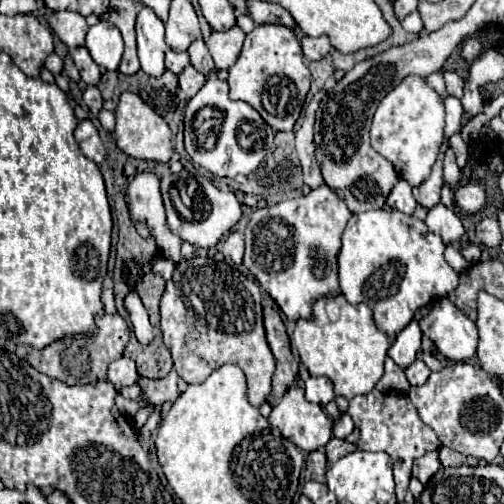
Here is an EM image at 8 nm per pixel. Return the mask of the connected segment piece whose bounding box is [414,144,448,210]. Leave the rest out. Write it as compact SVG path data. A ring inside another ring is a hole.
M442 144L442 150L438 154L438 160L432 168L432 174L428 176L428 180L424 184L420 184L418 188L414 188L414 198L418 204L422 204L424 208L434 208L436 204L440 204L440 188L444 184L442 180L442 158L444 158L444 150L448 148L448 144Z

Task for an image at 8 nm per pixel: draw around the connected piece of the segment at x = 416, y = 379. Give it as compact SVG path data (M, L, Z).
M416 358L416 360L406 368L406 376L408 376L408 382L410 382L412 386L424 384L424 382L428 380L428 374L430 374L430 370L428 370L428 366L426 366L420 358Z

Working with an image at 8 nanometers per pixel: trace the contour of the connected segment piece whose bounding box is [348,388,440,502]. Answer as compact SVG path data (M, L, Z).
M372 390L370 394L356 396L350 400L348 414L352 416L354 424L360 428L360 440L356 442L360 450L382 450L388 452L394 462L394 480L396 480L396 496L398 502L414 502L414 496L408 490L410 478L412 478L412 462L420 456L424 456L430 450L440 448L440 440L434 434L432 428L428 428L414 404L406 394L386 394L380 390Z

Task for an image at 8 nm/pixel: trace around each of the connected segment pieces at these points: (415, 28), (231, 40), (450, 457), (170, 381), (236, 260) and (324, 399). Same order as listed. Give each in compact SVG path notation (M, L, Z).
M414 10L414 12L410 12L404 20L402 20L402 26L408 30L408 32L414 32L414 34L418 34L420 30L422 30L422 20L420 20L420 14L418 14L418 10Z
M232 26L226 32L212 32L206 46L210 48L210 54L216 62L216 70L230 68L238 60L244 36L246 34L238 26Z
M442 446L442 448L438 450L438 454L440 454L440 464L442 464L442 466L464 466L464 464L466 464L466 466L478 466L478 464L480 464L478 458L464 456L464 454L454 452L454 450L446 448L446 446Z
M170 370L168 376L158 378L158 380L140 376L138 384L144 390L144 394L148 396L148 402L158 406L158 404L164 404L164 402L174 402L178 398L178 380L179 376L176 371Z
M236 230L236 232L228 234L228 238L220 244L220 252L232 264L242 264L242 256L244 256L244 232Z
M308 378L306 382L306 398L314 404L326 406L330 400L334 400L332 382L328 378Z

